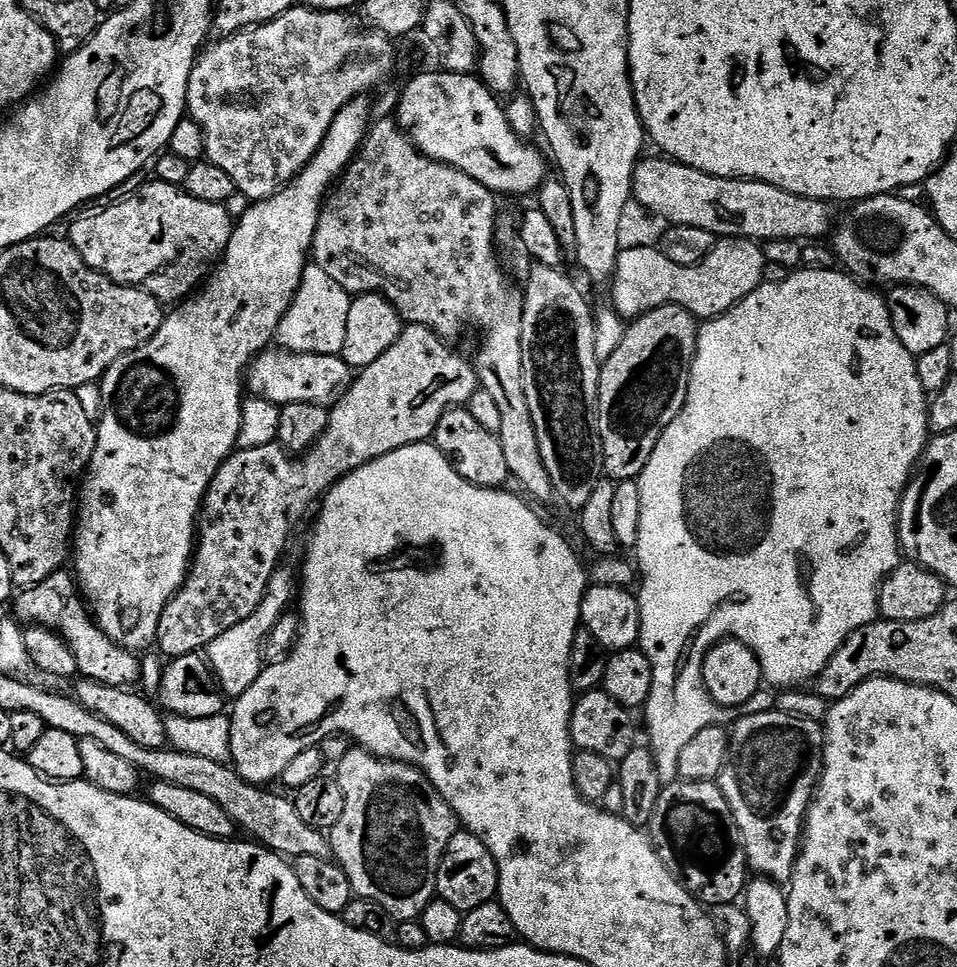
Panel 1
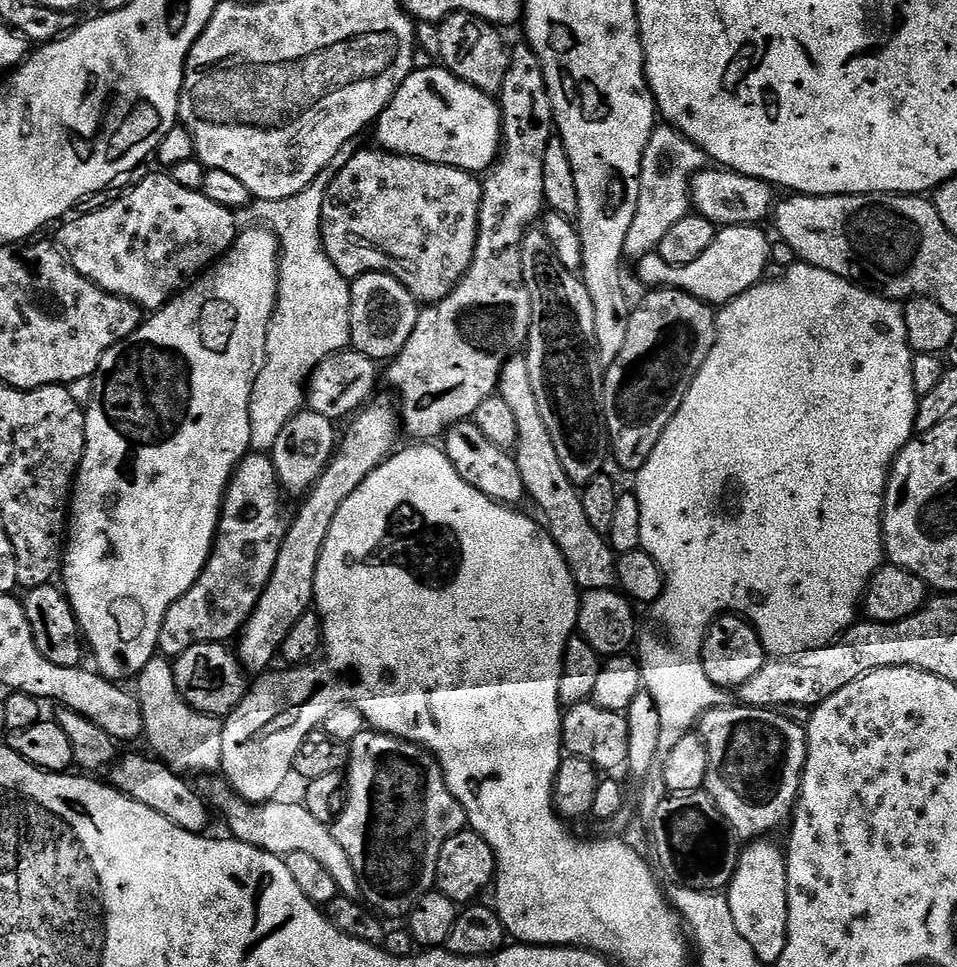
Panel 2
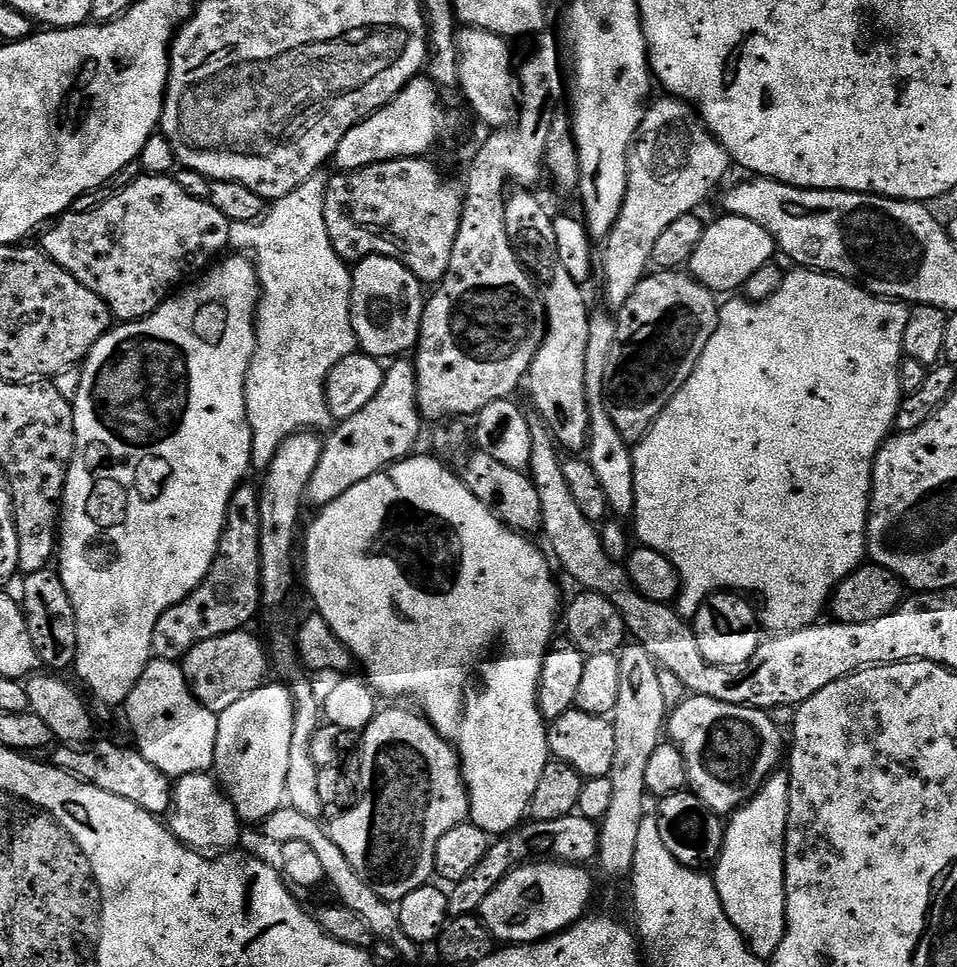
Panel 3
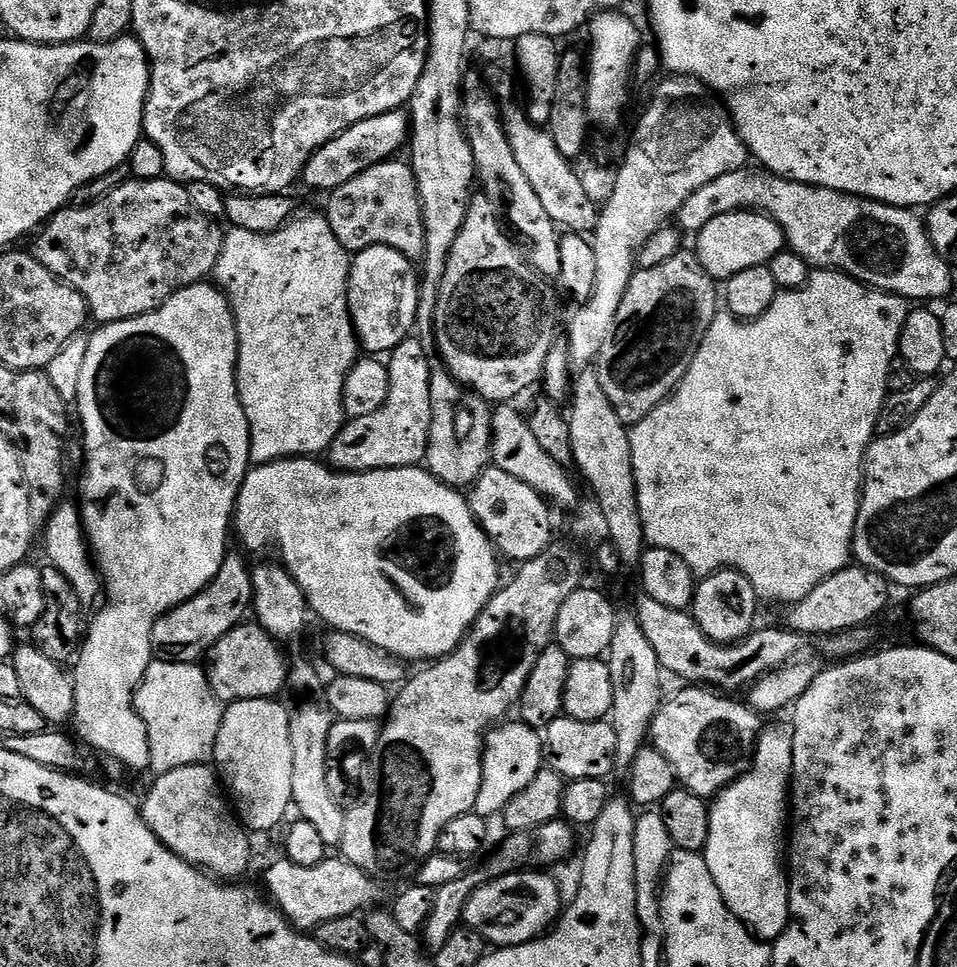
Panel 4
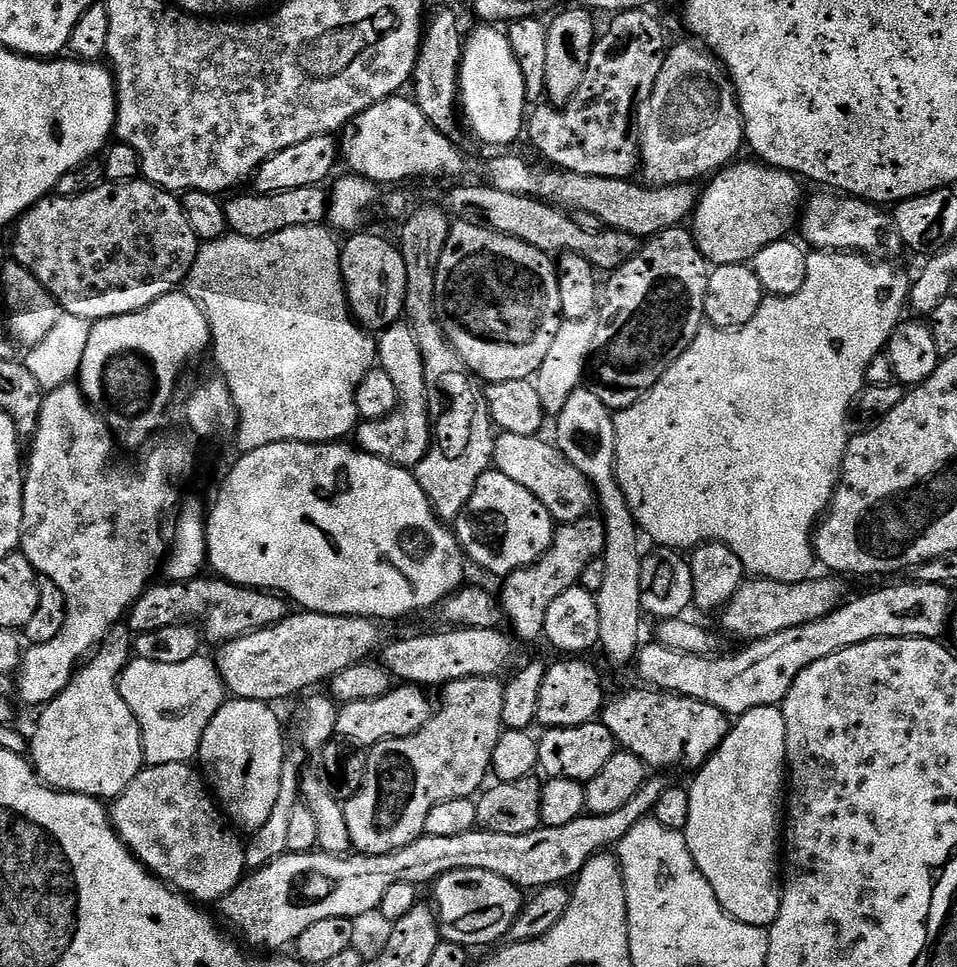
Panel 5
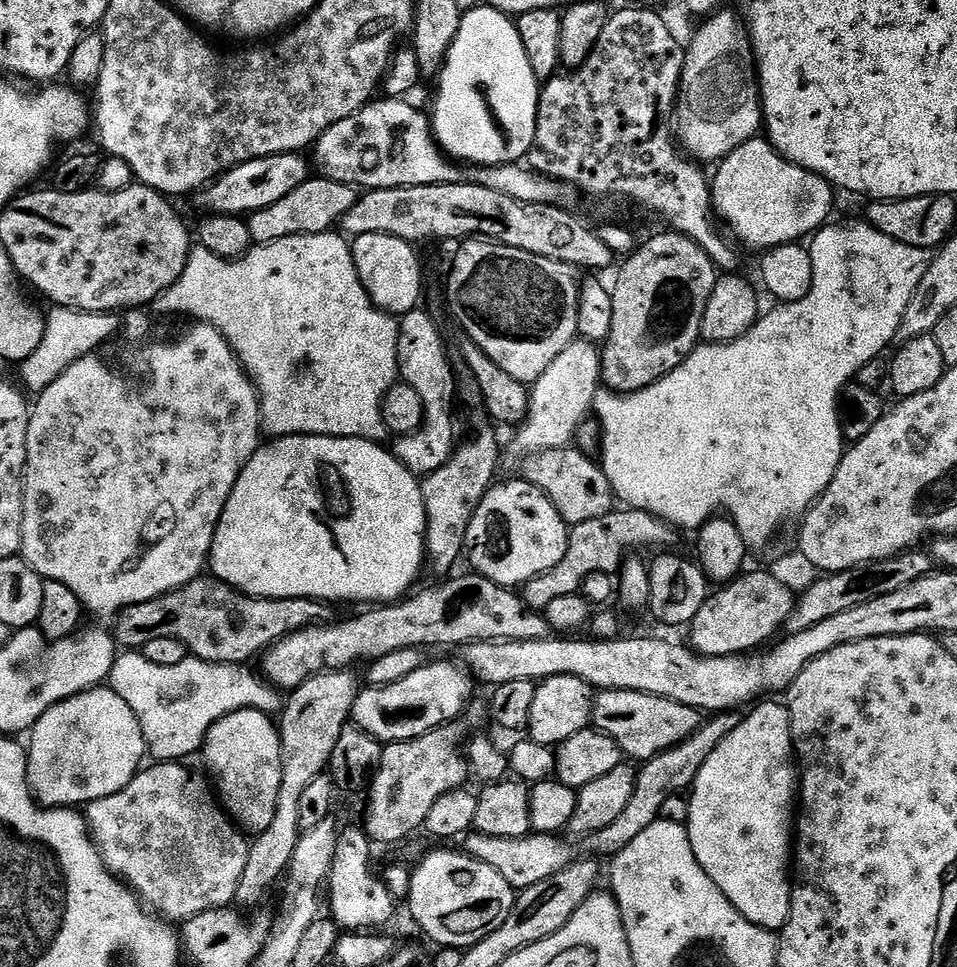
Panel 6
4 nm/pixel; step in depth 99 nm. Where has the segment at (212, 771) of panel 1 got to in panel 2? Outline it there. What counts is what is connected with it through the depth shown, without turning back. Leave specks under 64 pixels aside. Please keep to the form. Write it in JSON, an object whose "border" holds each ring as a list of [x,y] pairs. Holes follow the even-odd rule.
{"border":[[[208,774],[201,780],[204,781],[198,784],[199,791],[224,815],[224,820],[232,831],[229,833],[235,839],[281,858],[295,852],[311,854],[332,875],[337,893],[345,896],[360,896],[358,874],[354,874],[354,866],[346,850],[342,850],[342,842],[338,842],[335,831],[329,825],[318,822],[318,818],[314,818],[314,814],[310,814],[310,810],[306,810],[303,803],[287,804],[283,798],[277,798],[266,804],[251,804],[249,800],[244,800],[232,791],[228,781],[219,775]]]}

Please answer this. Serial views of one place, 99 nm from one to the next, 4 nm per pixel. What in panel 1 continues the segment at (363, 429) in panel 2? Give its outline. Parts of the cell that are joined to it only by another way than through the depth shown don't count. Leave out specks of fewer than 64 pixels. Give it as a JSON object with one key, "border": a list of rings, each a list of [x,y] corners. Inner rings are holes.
{"border":[[[277,567],[276,573],[270,578],[268,592],[262,598],[258,610],[250,614],[238,626],[230,626],[226,634],[218,634],[214,642],[210,642],[206,649],[206,659],[208,667],[212,670],[212,675],[218,685],[219,691],[228,698],[239,698],[254,686],[254,682],[260,677],[262,663],[266,656],[266,645],[268,635],[278,626],[278,622],[285,619],[288,603],[294,600],[294,585],[298,580],[298,572],[292,568]]]}

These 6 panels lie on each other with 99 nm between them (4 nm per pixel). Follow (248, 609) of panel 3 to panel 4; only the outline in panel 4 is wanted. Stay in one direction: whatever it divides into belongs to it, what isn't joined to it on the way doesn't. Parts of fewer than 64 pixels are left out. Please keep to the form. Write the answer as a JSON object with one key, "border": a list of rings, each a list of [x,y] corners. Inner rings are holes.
{"border":[[[225,555],[218,574],[201,592],[156,619],[150,630],[150,646],[155,659],[171,664],[199,661],[223,636],[230,634],[230,630],[245,623],[247,616],[244,615],[249,615],[252,607],[252,574],[242,557],[232,555]]]}

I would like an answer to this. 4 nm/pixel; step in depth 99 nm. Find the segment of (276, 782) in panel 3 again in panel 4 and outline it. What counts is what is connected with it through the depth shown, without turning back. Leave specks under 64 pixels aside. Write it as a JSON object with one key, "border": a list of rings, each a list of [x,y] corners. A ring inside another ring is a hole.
{"border":[[[275,699],[237,700],[223,709],[220,717],[220,729],[216,735],[215,771],[228,788],[227,795],[234,801],[234,812],[241,824],[249,833],[268,832],[276,828],[284,820],[288,808],[293,807],[292,787],[290,786],[290,742],[288,741],[288,713],[283,707],[276,705]]]}

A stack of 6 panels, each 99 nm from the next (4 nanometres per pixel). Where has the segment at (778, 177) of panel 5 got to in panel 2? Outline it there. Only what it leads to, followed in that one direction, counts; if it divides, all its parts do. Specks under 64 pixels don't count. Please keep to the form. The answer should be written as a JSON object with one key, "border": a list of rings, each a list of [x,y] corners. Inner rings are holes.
{"border":[[[739,224],[729,228],[721,227],[716,233],[710,250],[690,262],[690,266],[670,266],[662,262],[659,254],[639,257],[636,272],[644,284],[653,289],[676,288],[679,292],[691,292],[694,298],[713,306],[723,306],[738,298],[746,290],[765,279],[768,268],[768,236],[765,229],[750,224]]]}

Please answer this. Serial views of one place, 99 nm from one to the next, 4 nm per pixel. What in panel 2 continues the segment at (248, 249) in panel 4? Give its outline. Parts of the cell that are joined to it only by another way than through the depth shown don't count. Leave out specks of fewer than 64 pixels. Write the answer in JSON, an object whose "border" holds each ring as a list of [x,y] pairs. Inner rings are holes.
{"border":[[[356,137],[345,142],[310,186],[298,195],[288,199],[253,199],[246,207],[237,208],[232,214],[237,224],[265,224],[280,245],[275,312],[268,323],[264,359],[257,371],[250,398],[252,448],[260,454],[271,453],[282,426],[290,422],[294,413],[301,411],[306,400],[306,381],[312,369],[326,357],[345,351],[351,345],[351,283],[330,262],[323,248],[321,210],[326,190],[342,167],[361,151],[362,141],[361,137]]]}

